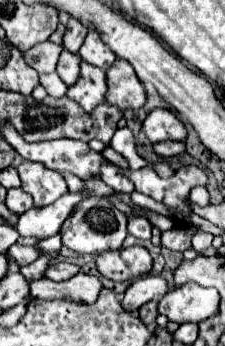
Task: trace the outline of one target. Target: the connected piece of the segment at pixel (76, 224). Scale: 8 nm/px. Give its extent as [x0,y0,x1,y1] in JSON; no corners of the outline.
[61,198,127,254]

